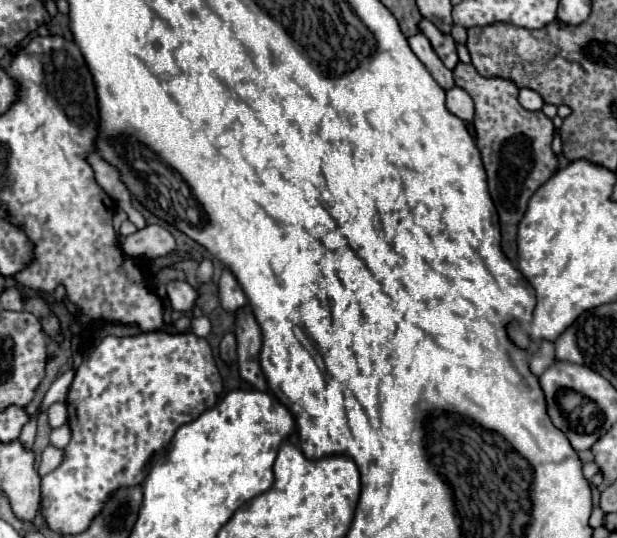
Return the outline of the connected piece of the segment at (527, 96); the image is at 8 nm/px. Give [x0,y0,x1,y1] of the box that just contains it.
[519,89,543,111]

